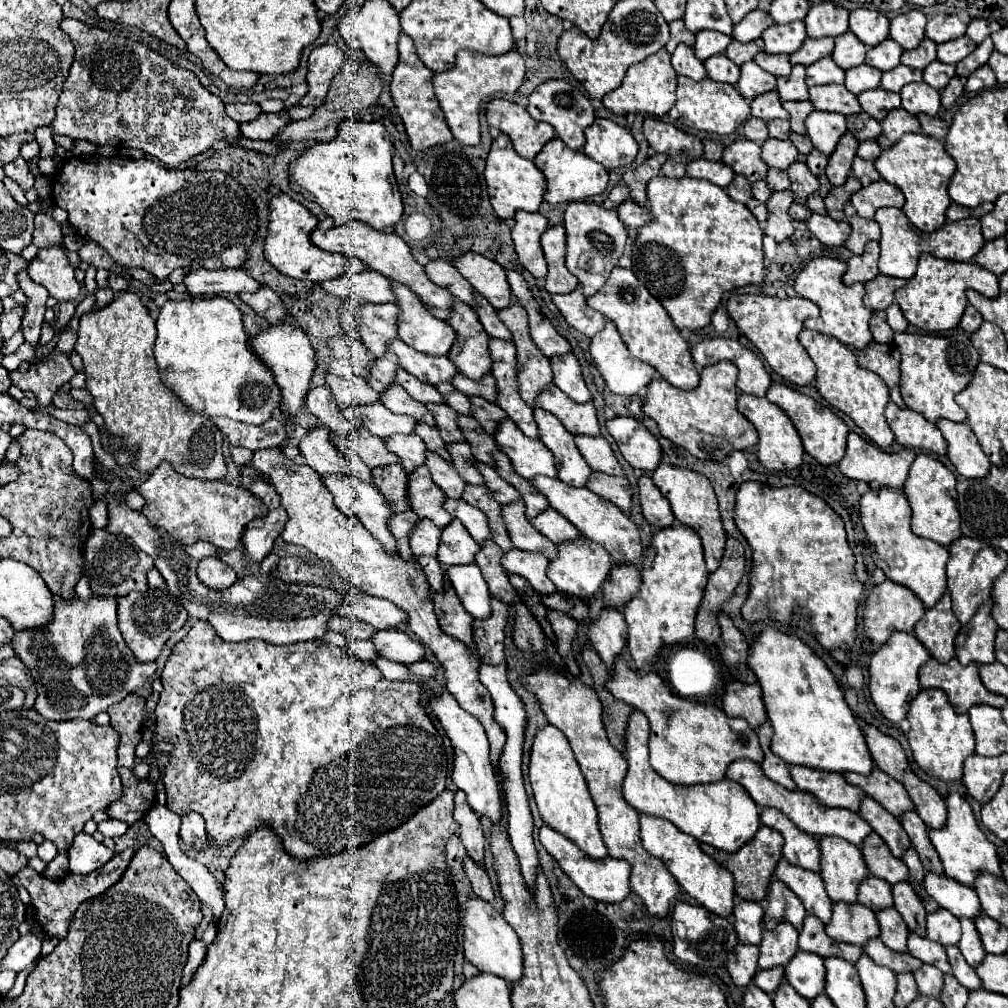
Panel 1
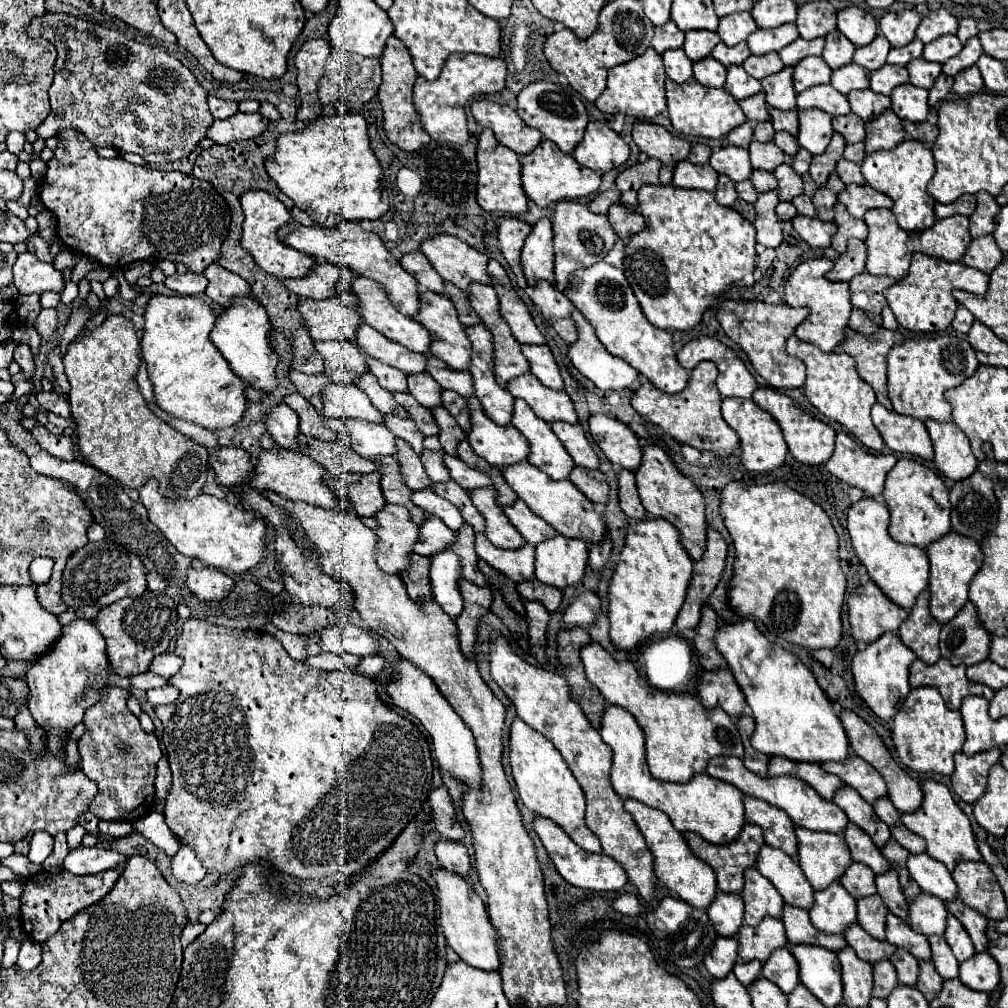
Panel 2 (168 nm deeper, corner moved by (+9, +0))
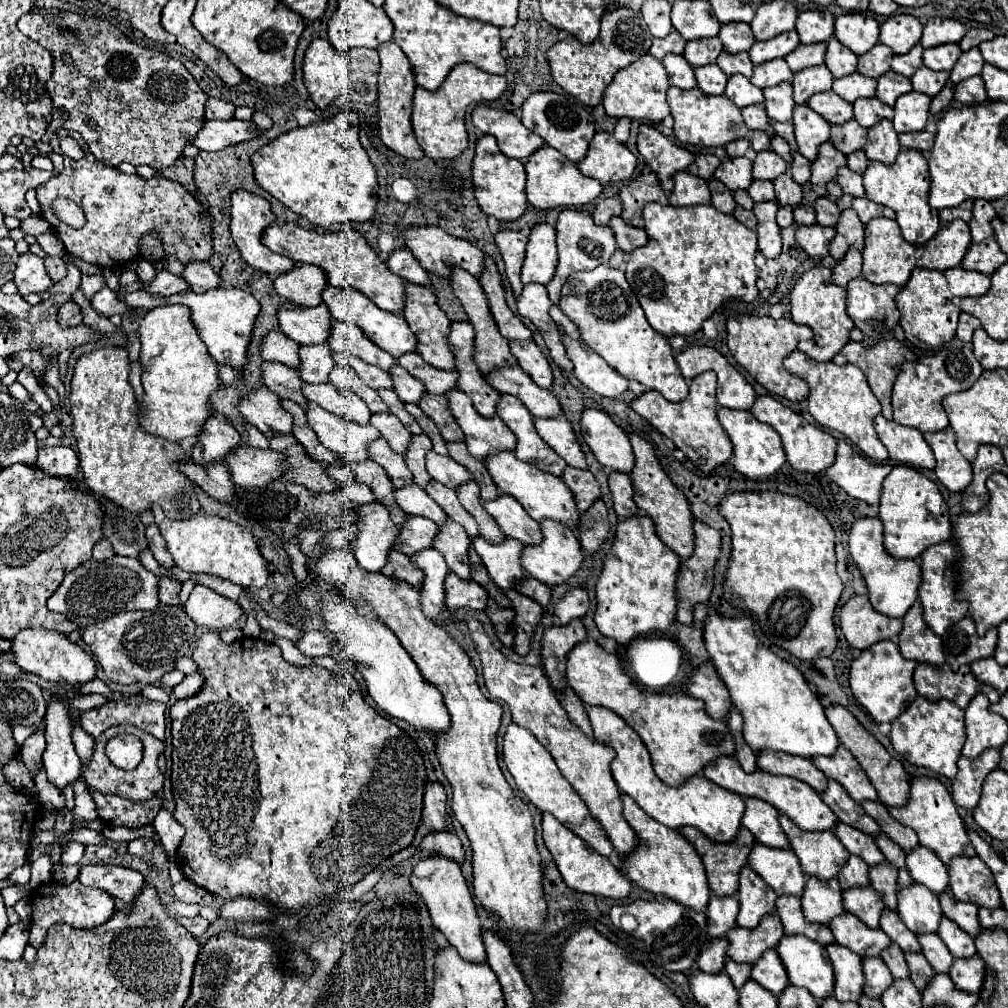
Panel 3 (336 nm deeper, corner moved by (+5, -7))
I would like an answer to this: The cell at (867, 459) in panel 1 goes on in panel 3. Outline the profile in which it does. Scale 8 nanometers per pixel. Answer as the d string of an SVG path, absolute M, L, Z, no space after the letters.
M840 440L836 462L826 470L826 474L852 498L864 500L868 504L878 504L882 482L890 470L890 464L874 464L850 448L848 442Z

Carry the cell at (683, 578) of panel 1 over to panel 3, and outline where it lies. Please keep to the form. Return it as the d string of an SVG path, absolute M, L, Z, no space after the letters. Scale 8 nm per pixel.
M650 516L622 520L596 584L598 608L594 622L598 630L618 644L630 644L638 636L666 632L676 622L676 578L680 564L682 558L662 544Z

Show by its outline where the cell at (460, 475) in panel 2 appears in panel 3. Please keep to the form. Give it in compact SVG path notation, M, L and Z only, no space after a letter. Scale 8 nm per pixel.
M428 452L426 454L426 468L428 468L430 476L436 482L440 482L440 484L444 484L444 486L448 486L452 490L456 490L462 482L472 480L470 470L466 470L464 466L460 466L450 456L440 456L436 452Z

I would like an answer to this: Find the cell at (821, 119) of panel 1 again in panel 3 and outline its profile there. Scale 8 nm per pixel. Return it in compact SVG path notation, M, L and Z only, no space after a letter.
M806 104L794 108L794 130L798 152L808 158L810 162L816 160L820 144L830 140L830 122L824 120L820 114L810 110Z

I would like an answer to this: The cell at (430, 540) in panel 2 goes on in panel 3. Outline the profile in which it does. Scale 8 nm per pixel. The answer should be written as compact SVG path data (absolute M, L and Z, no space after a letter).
M408 516L408 518L410 520L406 520L406 524L402 526L400 538L394 544L394 550L414 556L414 552L432 548L434 536L438 534L438 524L426 518L418 518L418 516Z

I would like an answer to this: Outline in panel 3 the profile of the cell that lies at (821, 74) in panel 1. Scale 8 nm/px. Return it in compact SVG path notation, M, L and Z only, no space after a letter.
M824 64L810 66L806 70L796 72L794 82L792 82L792 86L794 86L794 102L796 104L806 104L806 100L812 94L832 90L832 82L834 82L834 76Z

